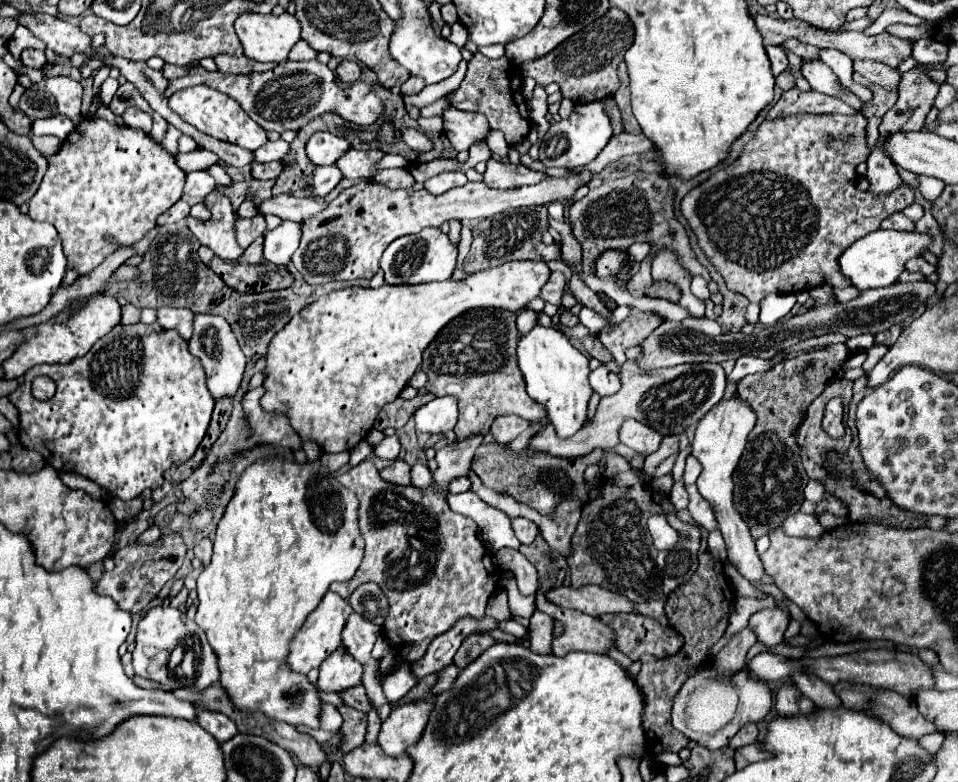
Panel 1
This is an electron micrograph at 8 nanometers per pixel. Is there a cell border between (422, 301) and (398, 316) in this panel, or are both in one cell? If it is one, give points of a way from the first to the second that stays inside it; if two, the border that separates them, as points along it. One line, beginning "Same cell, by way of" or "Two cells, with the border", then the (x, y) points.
Same cell, by way of (410, 309)

